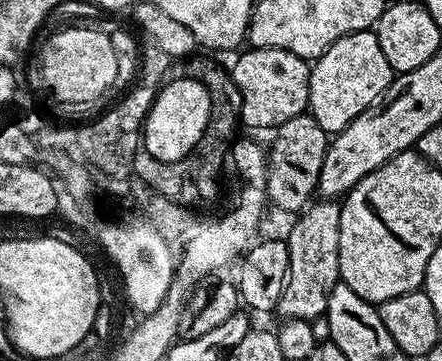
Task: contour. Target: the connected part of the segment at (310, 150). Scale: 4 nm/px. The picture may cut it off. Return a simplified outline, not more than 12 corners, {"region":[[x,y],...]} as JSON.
{"region":[[310,113],[277,127],[266,196],[301,212],[318,189],[328,135]]}

